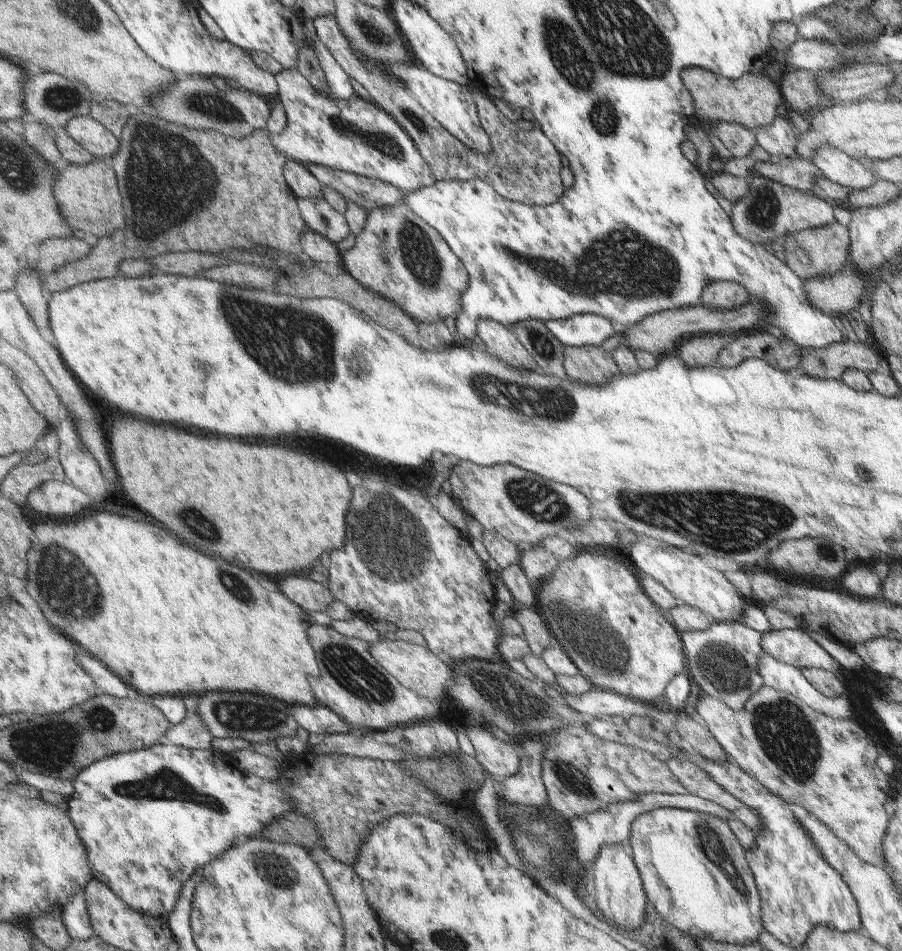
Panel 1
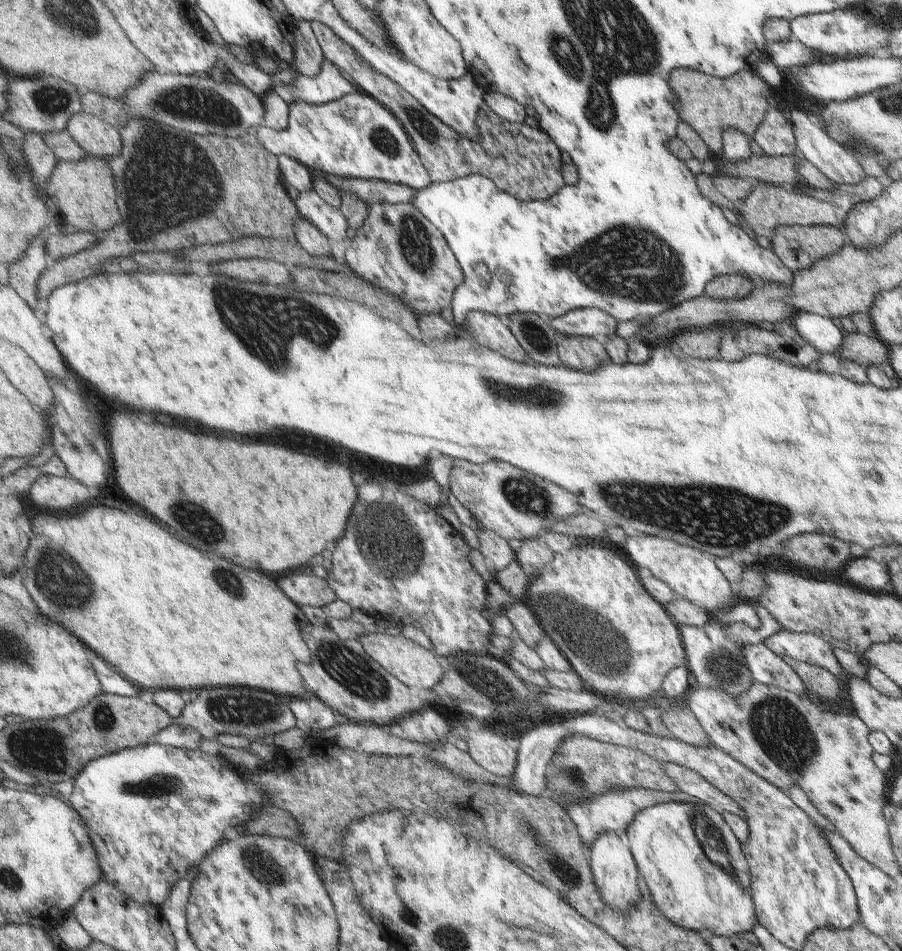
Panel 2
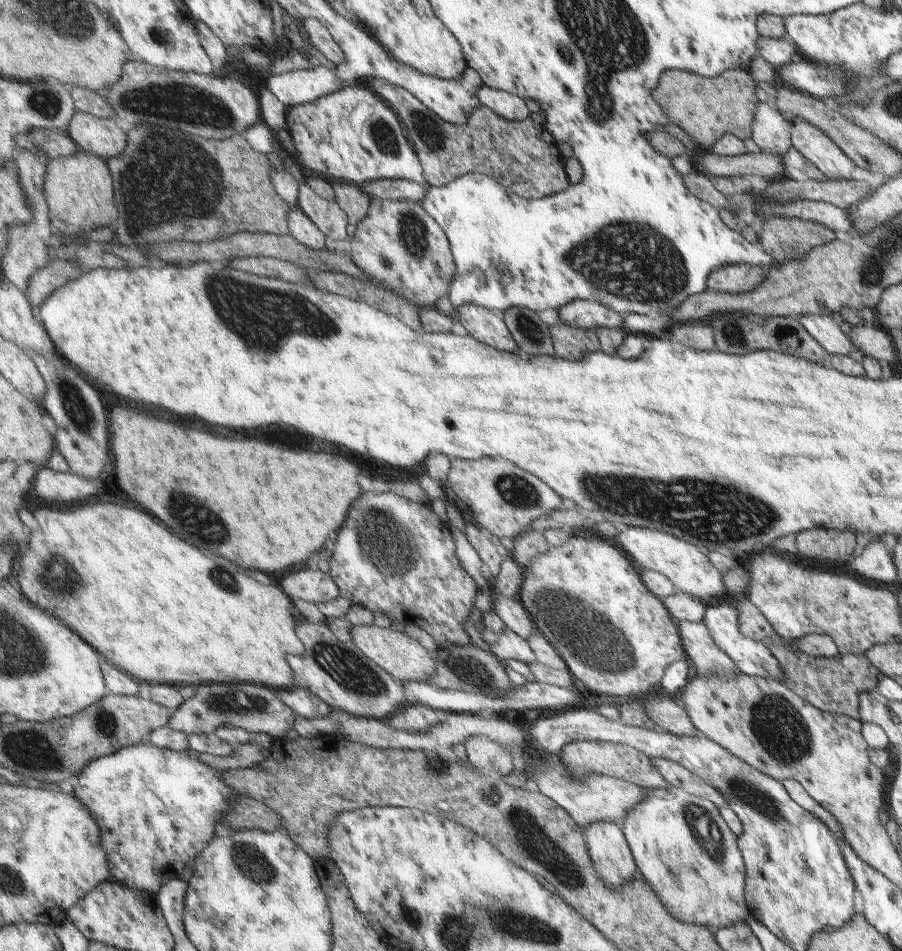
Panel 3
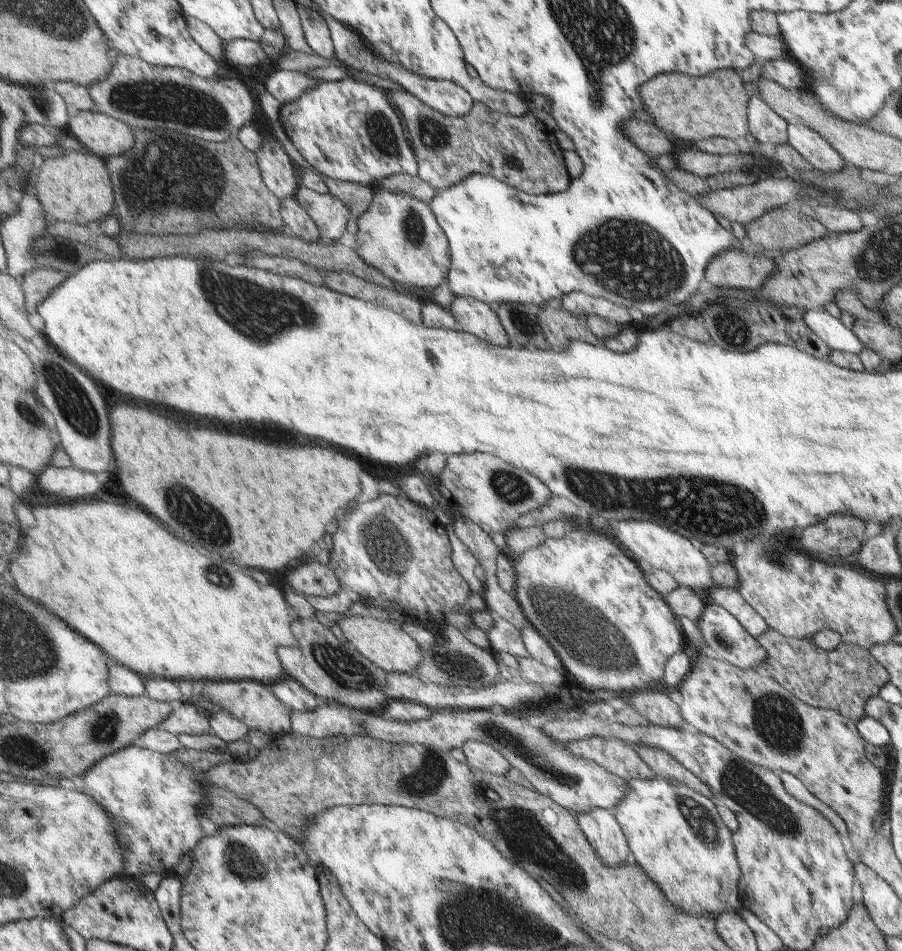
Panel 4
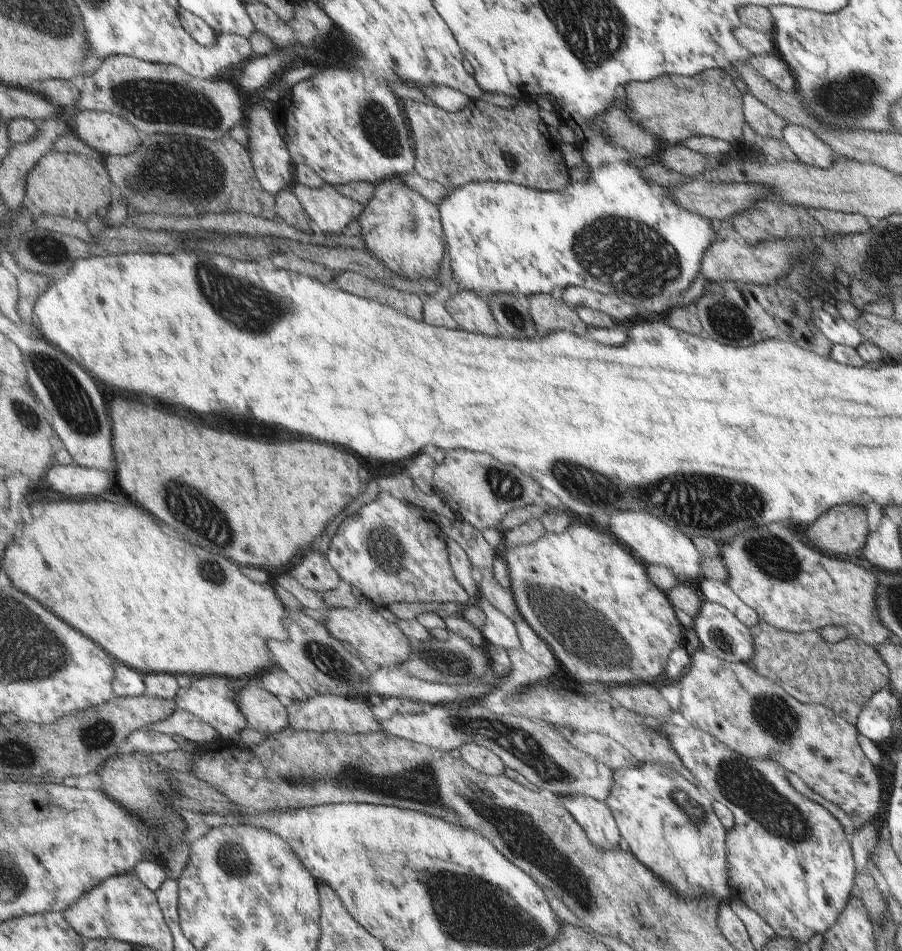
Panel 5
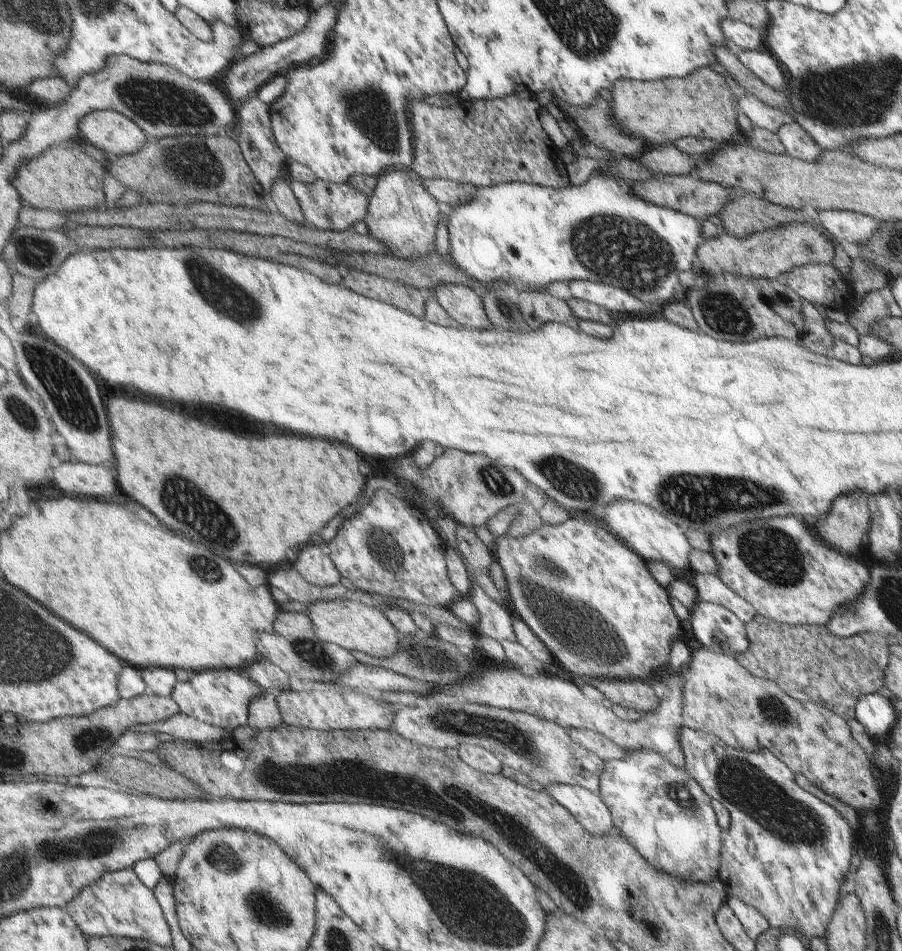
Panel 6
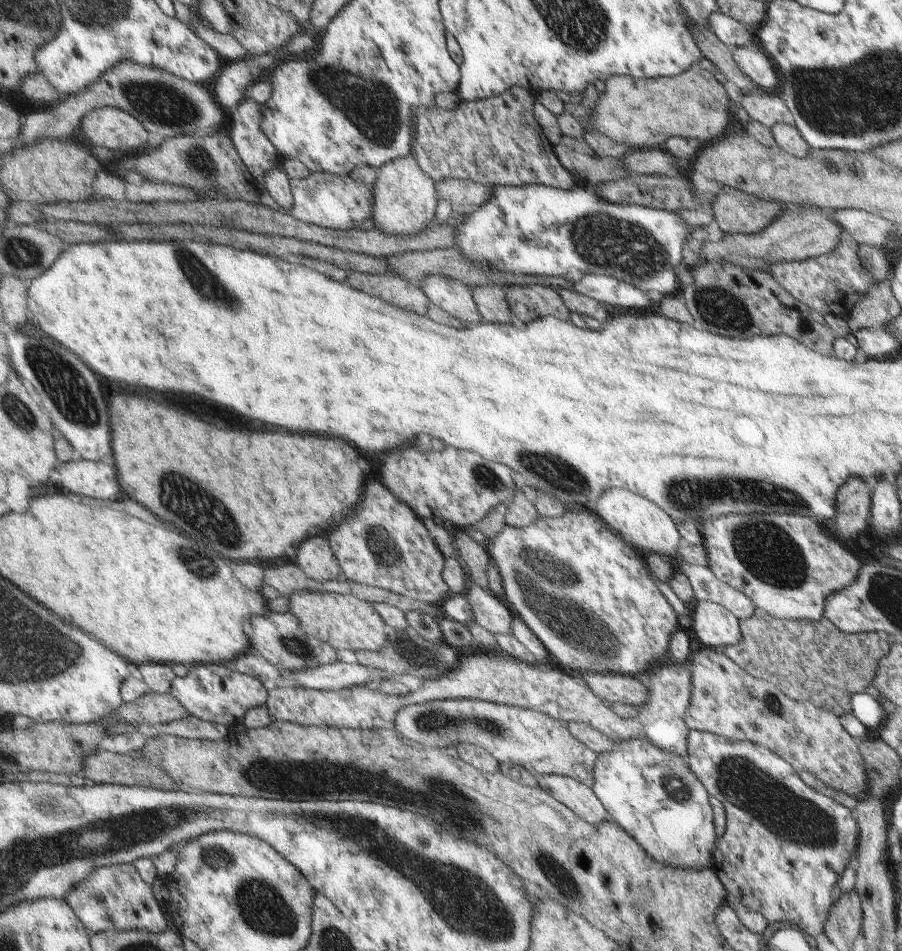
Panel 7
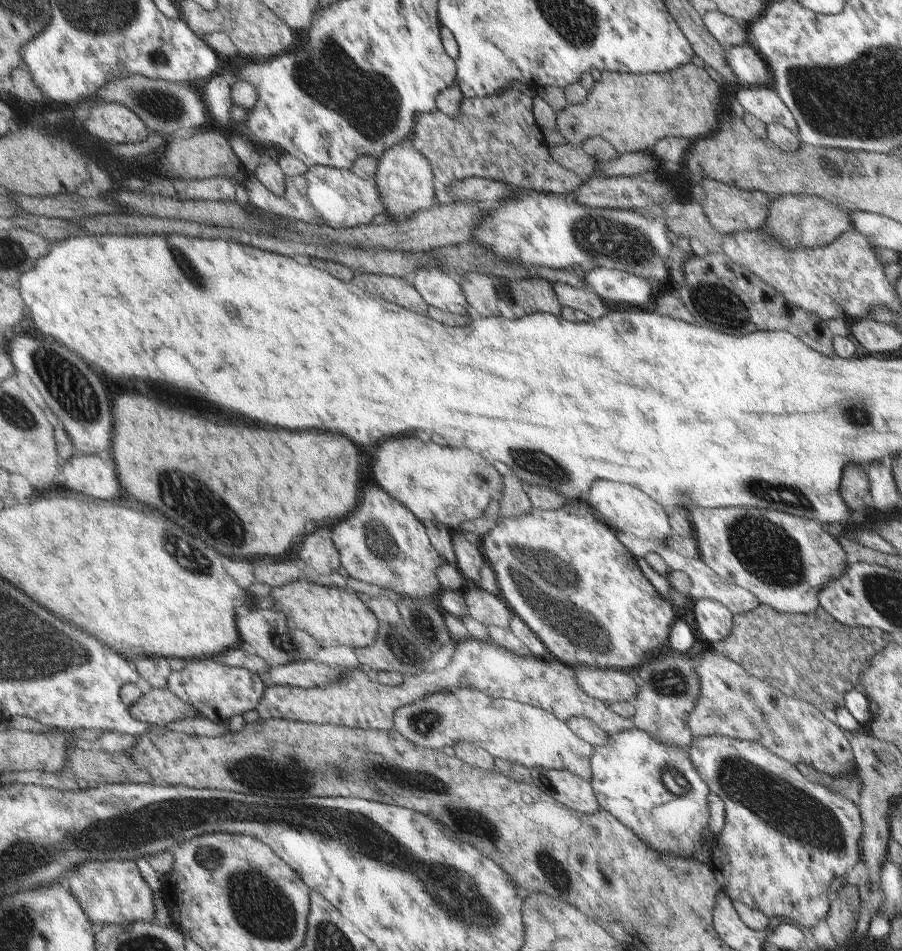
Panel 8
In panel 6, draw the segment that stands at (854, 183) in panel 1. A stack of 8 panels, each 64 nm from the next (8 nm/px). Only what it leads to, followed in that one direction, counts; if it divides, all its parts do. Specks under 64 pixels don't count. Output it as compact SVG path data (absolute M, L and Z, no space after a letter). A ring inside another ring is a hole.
M781 124L775 130L775 136L779 138L785 154L791 158L813 162L819 156L819 152L823 152L811 142L811 138L797 124Z

